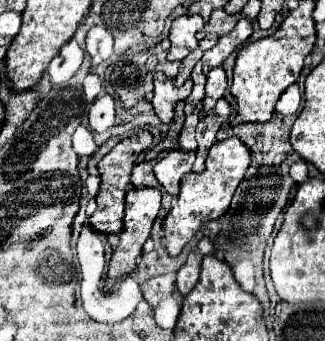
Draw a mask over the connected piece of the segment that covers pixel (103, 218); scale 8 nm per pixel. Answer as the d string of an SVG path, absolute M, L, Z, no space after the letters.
M138 130L134 132L130 138L118 142L100 162L98 162L98 170L100 170L100 192L96 194L96 202L98 208L96 212L90 216L90 224L96 232L102 234L120 234L123 228L124 218L124 196L126 196L126 186L130 184L130 172L132 166L136 162L136 158L148 150L152 146L152 134L148 130Z

